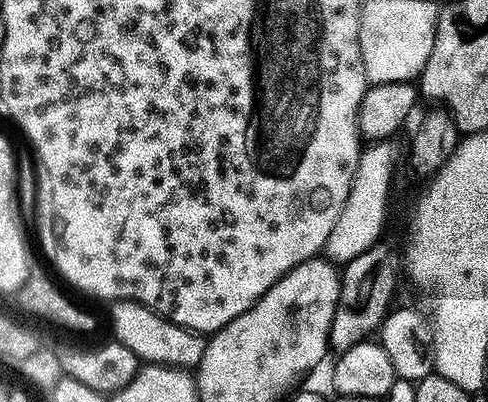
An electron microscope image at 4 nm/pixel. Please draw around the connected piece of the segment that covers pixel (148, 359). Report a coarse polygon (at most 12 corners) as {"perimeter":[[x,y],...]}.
{"perimeter":[[135,301],[110,309],[114,340],[148,366],[198,370],[208,338]]}

